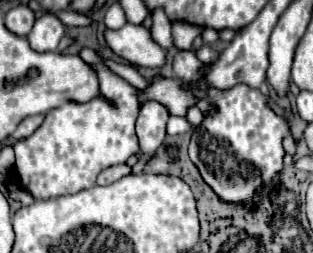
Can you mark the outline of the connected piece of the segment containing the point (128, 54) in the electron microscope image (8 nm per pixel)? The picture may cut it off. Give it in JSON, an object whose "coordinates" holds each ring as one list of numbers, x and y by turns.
{"coordinates":[[126,23,120,29,104,29,106,45,122,59,142,67,162,67,166,51,152,41,150,31,142,25]]}

